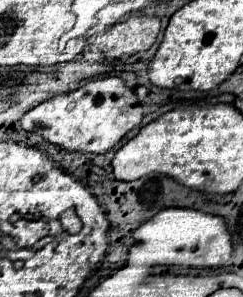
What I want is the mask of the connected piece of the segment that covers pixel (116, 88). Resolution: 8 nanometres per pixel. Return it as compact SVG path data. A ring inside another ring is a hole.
M112 76L92 80L74 92L58 94L50 100L44 100L42 104L26 112L20 124L24 130L36 132L44 140L58 144L66 150L104 154L110 148L114 148L114 144L120 142L120 138L124 138L132 128L136 128L142 122L142 118L144 108L138 102L134 90L128 88L122 78Z

